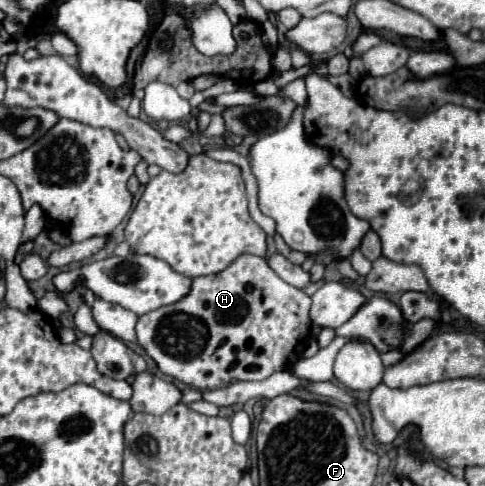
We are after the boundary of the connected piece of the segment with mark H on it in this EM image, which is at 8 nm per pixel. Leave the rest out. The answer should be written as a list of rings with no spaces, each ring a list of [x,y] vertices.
[[[243,254],[223,272],[195,278],[193,290],[181,298],[181,302],[141,316],[137,322],[137,338],[139,346],[145,348],[163,374],[169,374],[197,390],[215,390],[233,380],[265,380],[273,372],[289,370],[303,356],[309,342],[309,308],[311,298],[303,290],[281,280],[269,268],[265,258]]]

